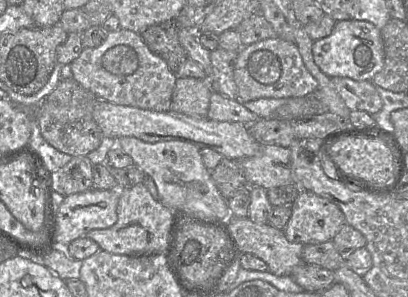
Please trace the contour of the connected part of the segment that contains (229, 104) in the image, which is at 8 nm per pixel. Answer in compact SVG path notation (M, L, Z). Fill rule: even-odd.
M217 91L210 95L207 118L214 121L240 122L250 125L259 118L249 111L242 102L237 99L229 99Z

